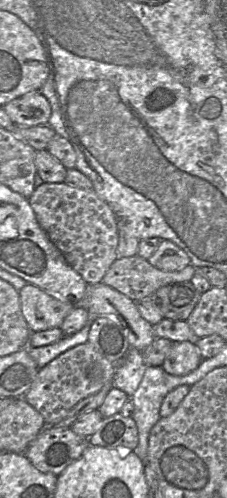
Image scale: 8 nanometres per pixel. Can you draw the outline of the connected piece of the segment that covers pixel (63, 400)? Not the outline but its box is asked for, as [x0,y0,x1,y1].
[23,342,115,425]

